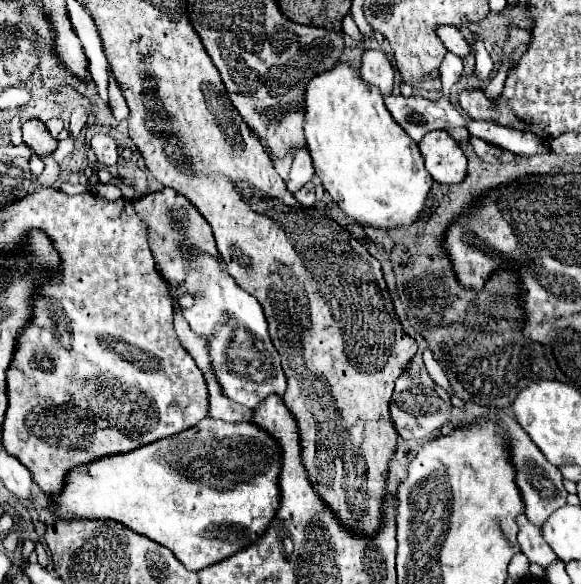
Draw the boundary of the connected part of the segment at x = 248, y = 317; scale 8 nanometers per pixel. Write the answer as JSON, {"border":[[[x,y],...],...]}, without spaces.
{"border":[[[195,252],[191,260],[195,270],[191,270],[187,280],[179,284],[177,296],[183,292],[191,292],[195,296],[195,304],[187,308],[189,318],[185,320],[197,334],[203,334],[211,340],[213,370],[225,396],[251,410],[255,410],[269,394],[283,398],[287,380],[279,362],[279,354],[267,332],[263,308],[251,294],[237,286],[217,258]]]}

